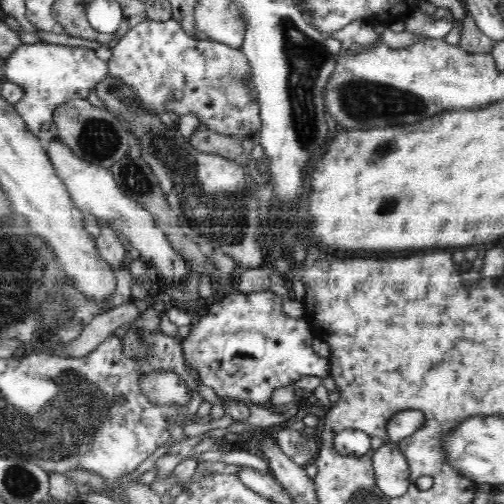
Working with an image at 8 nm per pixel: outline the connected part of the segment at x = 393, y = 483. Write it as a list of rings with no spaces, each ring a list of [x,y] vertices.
[[[394,441],[383,444],[373,452],[373,469],[378,490],[386,496],[406,494],[410,471],[404,453]]]

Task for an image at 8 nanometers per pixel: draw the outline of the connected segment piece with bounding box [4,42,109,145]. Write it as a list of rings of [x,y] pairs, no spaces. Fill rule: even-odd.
[[[50,43],[20,44],[4,60],[4,74],[8,81],[22,87],[22,98],[15,104],[30,132],[44,145],[58,139],[59,133],[53,121],[54,111],[76,98],[86,99],[90,90],[109,74],[108,63],[96,56],[95,50]]]

